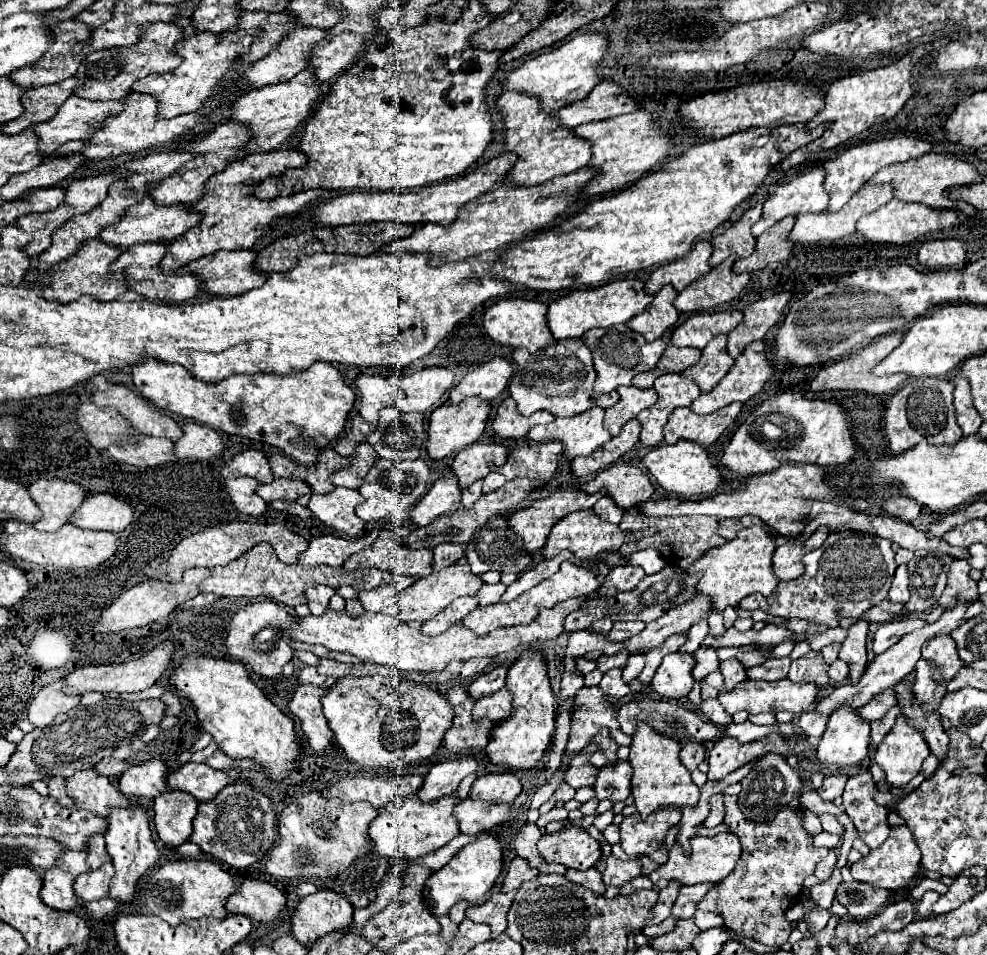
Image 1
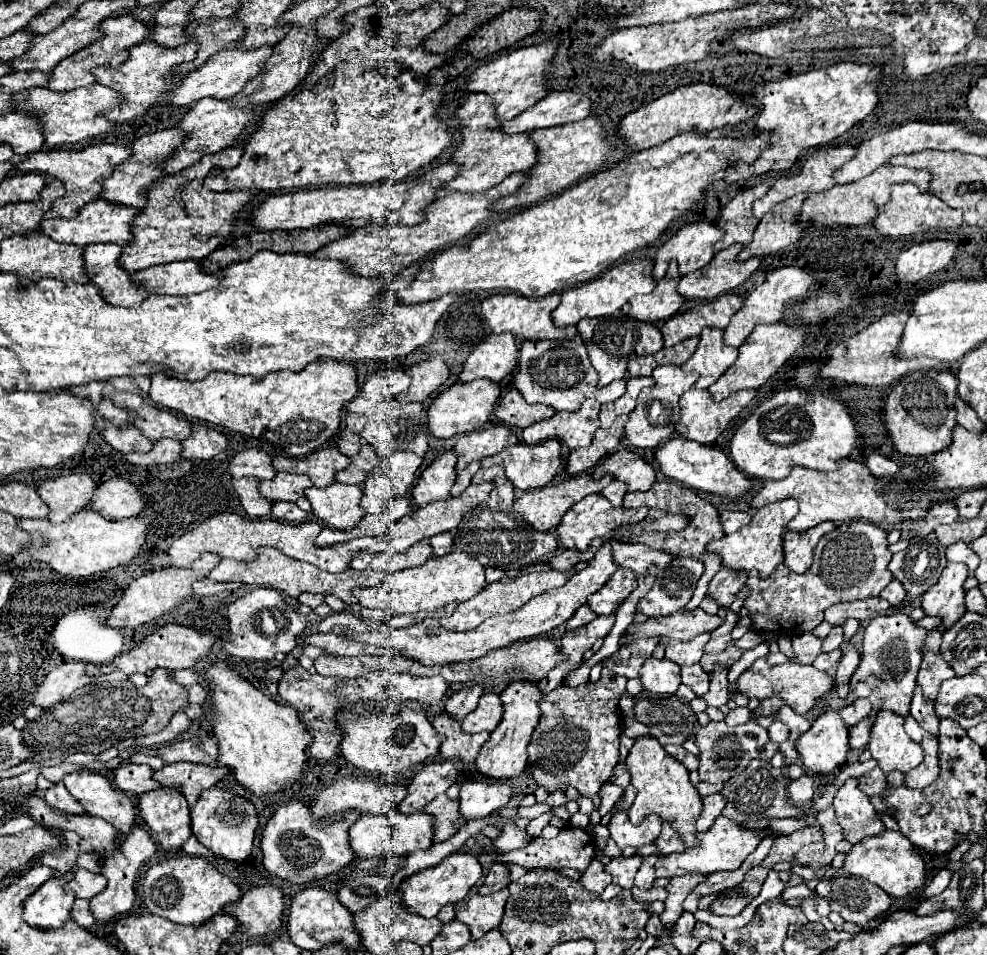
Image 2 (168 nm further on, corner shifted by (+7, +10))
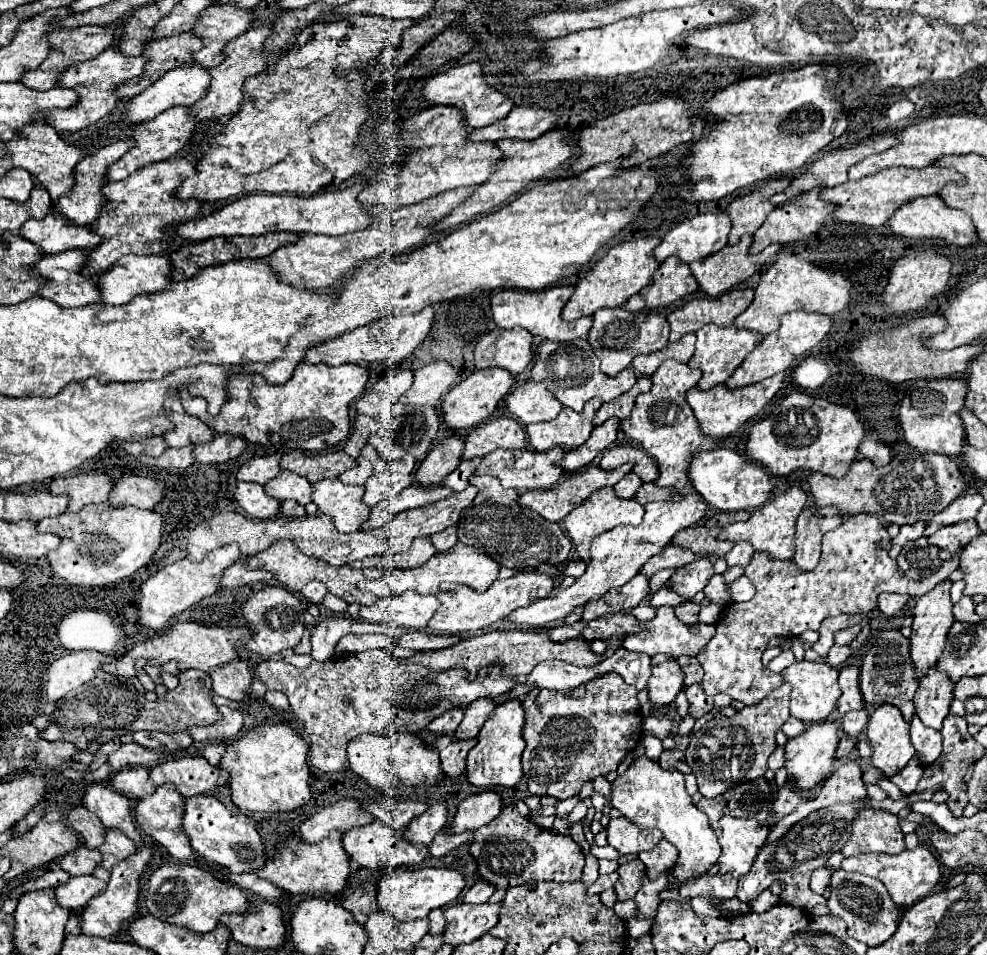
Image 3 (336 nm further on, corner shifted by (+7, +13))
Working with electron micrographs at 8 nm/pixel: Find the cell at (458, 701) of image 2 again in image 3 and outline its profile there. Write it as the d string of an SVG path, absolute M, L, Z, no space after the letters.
M461 707L449 709L441 717L437 717L435 721L431 721L427 729L431 733L435 733L435 735L451 735L457 729L457 725L461 723L461 719L463 719L463 709Z

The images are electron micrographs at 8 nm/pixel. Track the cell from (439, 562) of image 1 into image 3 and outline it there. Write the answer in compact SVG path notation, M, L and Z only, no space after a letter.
M449 527L449 529L441 531L441 533L431 535L431 541L433 541L433 545L435 545L437 551L451 549L457 543L457 527Z

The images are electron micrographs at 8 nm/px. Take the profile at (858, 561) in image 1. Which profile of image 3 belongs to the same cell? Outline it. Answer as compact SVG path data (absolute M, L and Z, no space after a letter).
M861 513L845 519L823 537L823 555L813 571L801 571L793 559L787 561L767 553L753 553L745 575L755 585L755 597L745 603L725 605L715 623L715 637L697 653L705 671L701 681L705 693L727 693L743 705L755 705L783 683L779 673L773 673L762 663L763 651L773 637L791 637L791 633L797 637L807 629L817 631L823 619L855 613L855 609L869 613L875 609L875 601L883 591L921 597L957 569L957 553L953 553L953 557L943 561L929 577L909 579L899 571L897 561L889 557L887 545L891 545L889 533L879 517Z

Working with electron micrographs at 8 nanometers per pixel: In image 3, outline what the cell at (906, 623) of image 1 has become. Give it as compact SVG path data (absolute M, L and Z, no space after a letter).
M895 629L883 631L875 641L875 647L863 657L861 693L865 703L871 705L891 703L901 709L905 721L911 721L915 715L915 705L913 705L915 691L917 691L917 681L913 681L913 661L909 661L909 639Z

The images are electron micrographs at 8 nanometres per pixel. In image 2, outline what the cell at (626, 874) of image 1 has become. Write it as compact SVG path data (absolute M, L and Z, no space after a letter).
M635 854L635 856L617 856L611 858L609 864L605 864L605 872L613 876L613 882L619 884L621 888L631 888L633 886L633 876L639 870L643 862L643 856Z

